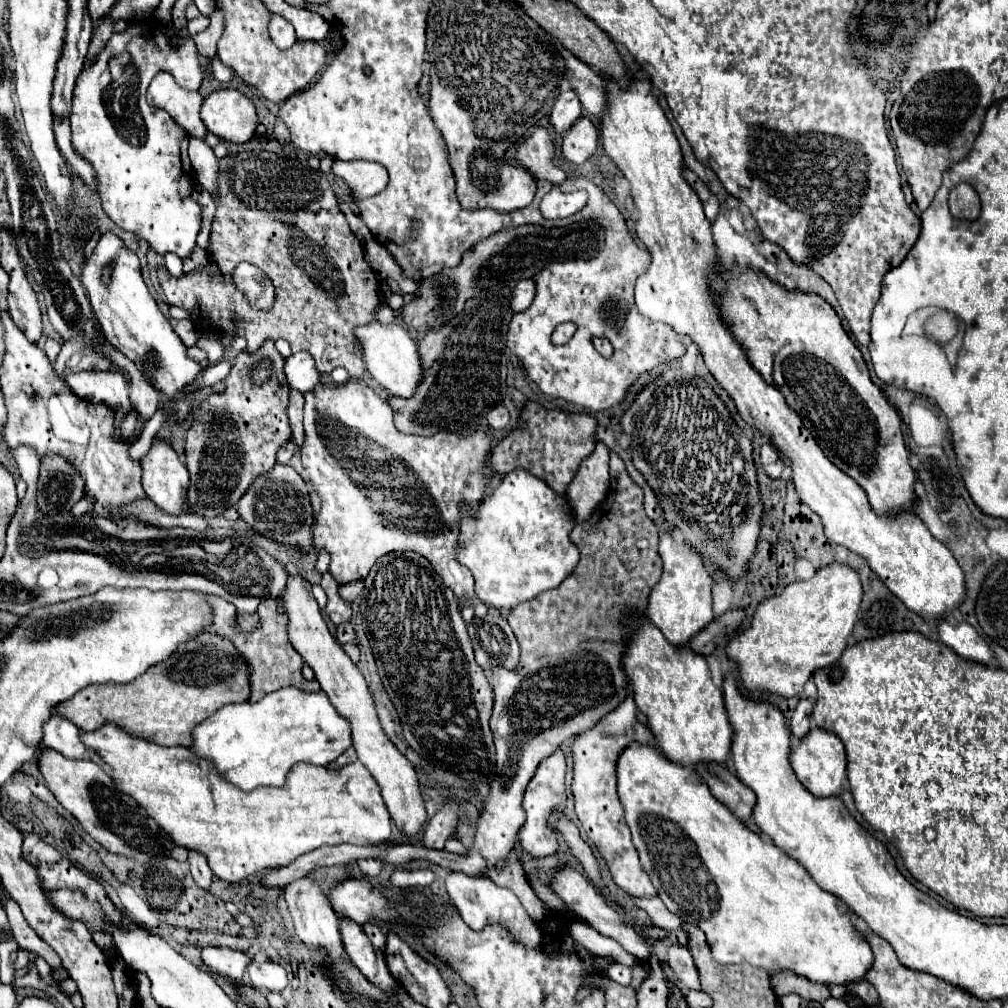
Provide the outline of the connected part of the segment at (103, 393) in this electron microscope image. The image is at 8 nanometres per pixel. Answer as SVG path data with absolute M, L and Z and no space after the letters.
M81 371L77 375L69 375L65 381L77 397L111 407L115 411L115 421L121 421L131 409L129 383L125 375L117 371Z

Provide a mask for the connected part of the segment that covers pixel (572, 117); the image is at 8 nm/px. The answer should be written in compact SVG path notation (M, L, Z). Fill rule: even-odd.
M569 89L565 93L561 93L557 97L557 103L553 105L551 109L551 117L549 117L549 123L551 123L551 129L555 133L565 133L577 119L581 117L581 103L577 101L577 95Z

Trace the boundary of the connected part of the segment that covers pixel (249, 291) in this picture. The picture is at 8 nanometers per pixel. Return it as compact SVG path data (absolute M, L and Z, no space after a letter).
M239 263L233 273L233 283L239 291L245 293L249 303L253 303L257 309L269 309L273 305L273 285L261 269L249 263Z

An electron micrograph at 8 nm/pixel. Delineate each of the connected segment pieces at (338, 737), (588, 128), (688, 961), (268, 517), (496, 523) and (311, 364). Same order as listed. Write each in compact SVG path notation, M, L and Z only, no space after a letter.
M283 687L273 693L267 693L259 701L245 701L235 705L225 705L211 717L207 717L193 731L193 751L209 759L217 765L217 771L233 785L243 791L251 791L261 785L281 787L285 783L285 775L295 763L311 763L311 765L329 765L333 763L345 749L351 747L351 727L345 717L337 713L325 691L301 691L297 687Z
M581 117L563 135L563 145L561 145L563 159L567 163L581 165L583 161L587 161L597 151L597 139L599 139L599 135L597 135L595 125L587 117Z
M681 945L669 947L669 967L673 969L673 973L677 975L677 979L683 985L687 985L689 989L701 989L697 965L685 947L681 947Z
M275 463L271 473L265 473L265 477L257 477L253 485L245 491L245 497L237 503L239 517L257 533L265 535L267 539L273 539L281 545L289 545L299 549L303 555L313 551L313 539L311 539L311 525L313 525L313 507L309 499L307 485L303 483L301 475L283 463Z
M515 469L497 483L493 493L479 505L477 511L467 507L462 509L457 559L473 573L475 593L485 605L495 609L513 609L515 605L529 601L547 589L559 587L561 581L573 571L579 559L579 551L569 539L573 525L575 519L563 495L553 493L553 489L535 475Z
M293 353L285 359L285 377L289 385L301 393L313 391L319 383L319 371L315 369L315 361L309 353Z

